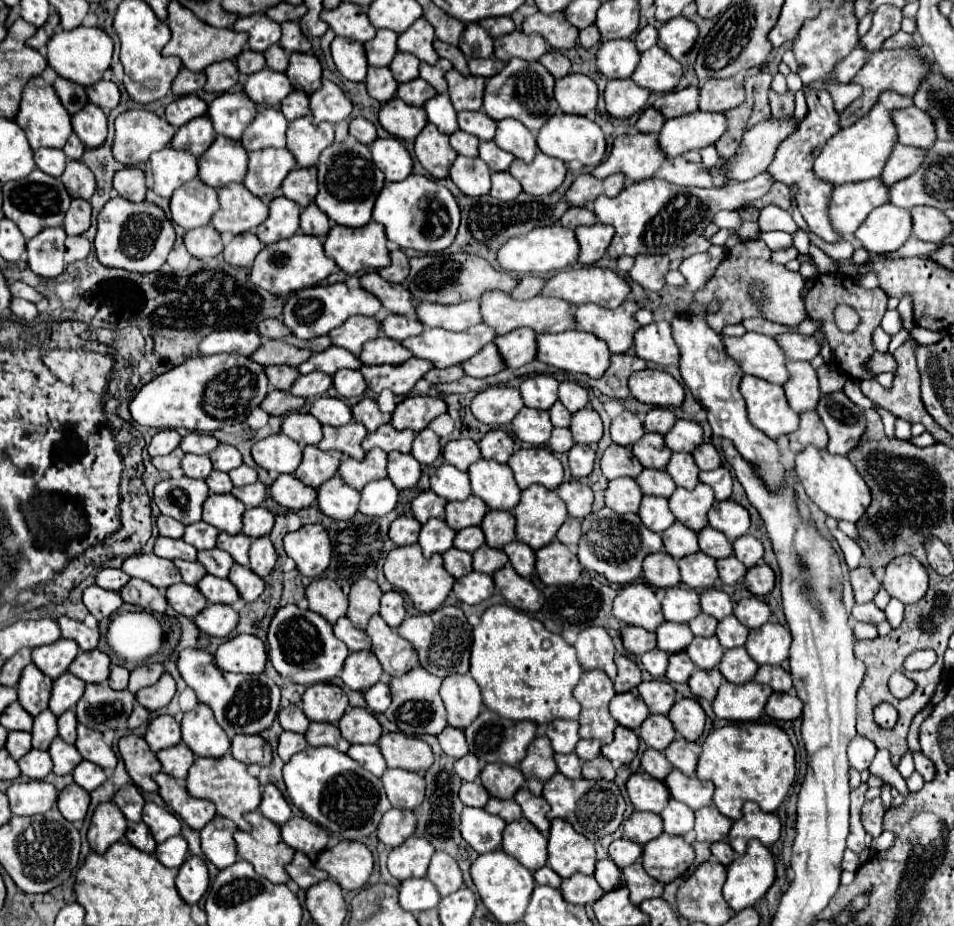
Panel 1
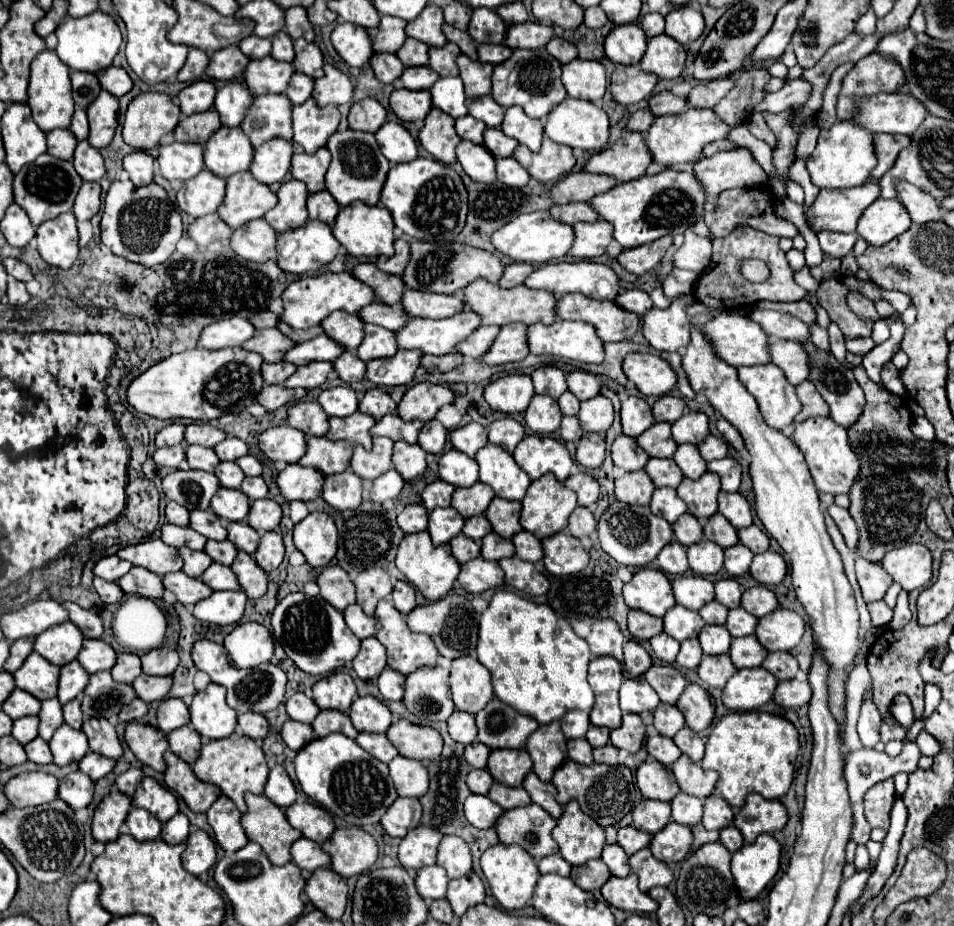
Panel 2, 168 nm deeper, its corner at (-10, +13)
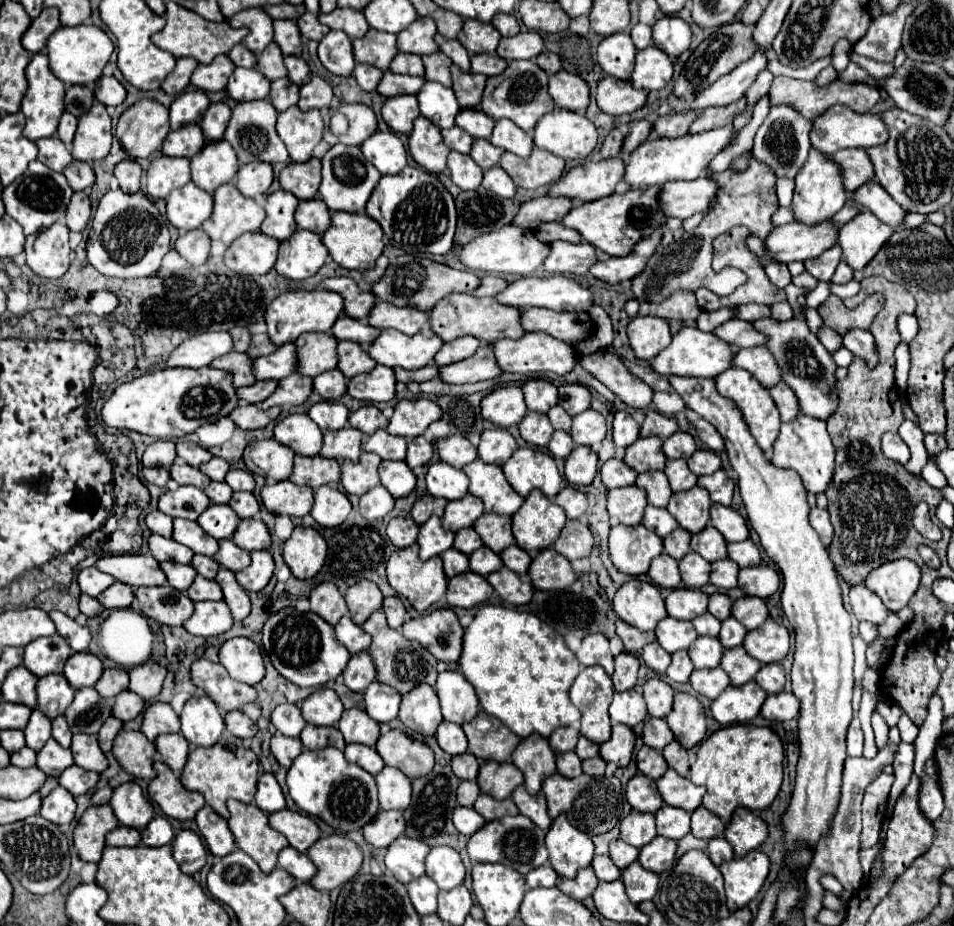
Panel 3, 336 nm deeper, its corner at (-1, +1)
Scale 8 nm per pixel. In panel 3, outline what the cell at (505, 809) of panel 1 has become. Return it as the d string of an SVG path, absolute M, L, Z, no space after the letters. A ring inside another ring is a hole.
M479 794L475 806L473 806L487 822L491 820L497 820L497 818L503 818L503 816L517 816L519 810L515 806L513 800L495 800L487 794Z

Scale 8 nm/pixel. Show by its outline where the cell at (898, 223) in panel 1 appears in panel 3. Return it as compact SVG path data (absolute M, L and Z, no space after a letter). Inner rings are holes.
M869 210L859 212L839 232L839 244L843 248L845 262L853 270L863 268L873 260L875 252L879 252L879 248L891 238L891 232L893 228L883 224Z

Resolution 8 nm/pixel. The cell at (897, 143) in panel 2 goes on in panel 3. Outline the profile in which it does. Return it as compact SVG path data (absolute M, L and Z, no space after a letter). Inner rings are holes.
M851 148L843 152L835 152L831 156L843 168L843 184L849 192L867 184L875 176L875 168L871 166L871 158L863 148Z

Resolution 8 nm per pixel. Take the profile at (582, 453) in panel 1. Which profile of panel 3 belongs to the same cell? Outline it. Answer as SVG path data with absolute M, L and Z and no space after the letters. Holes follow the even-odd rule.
M577 446L565 460L565 478L573 486L587 486L597 472L597 454L587 446Z

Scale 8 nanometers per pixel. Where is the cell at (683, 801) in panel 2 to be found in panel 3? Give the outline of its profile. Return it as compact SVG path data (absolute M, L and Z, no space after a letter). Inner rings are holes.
M663 804L663 808L659 808L655 818L659 836L681 840L685 834L689 834L689 812L685 812L683 808Z

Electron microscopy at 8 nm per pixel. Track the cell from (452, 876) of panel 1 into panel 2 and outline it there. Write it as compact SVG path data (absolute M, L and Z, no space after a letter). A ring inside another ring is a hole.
M444 836L438 846L438 866L448 872L448 878L460 878L472 870L472 854L460 836Z

